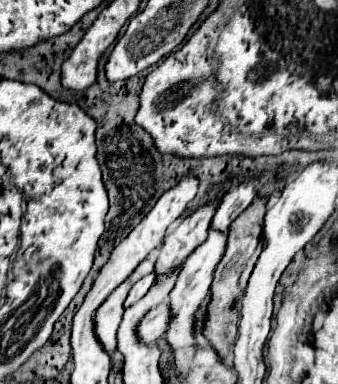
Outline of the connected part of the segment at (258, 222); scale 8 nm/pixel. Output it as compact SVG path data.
M255 198L253 204L239 214L239 218L233 220L231 230L229 230L229 242L227 242L227 250L215 270L215 278L211 284L211 306L207 310L207 326L203 330L203 334L207 334L207 340L213 344L213 348L219 352L221 358L225 358L231 350L231 342L235 340L237 334L237 312L235 312L235 304L239 302L239 298L243 296L243 290L247 286L247 280L253 272L253 266L261 254L263 248L263 216L267 210L267 198Z

